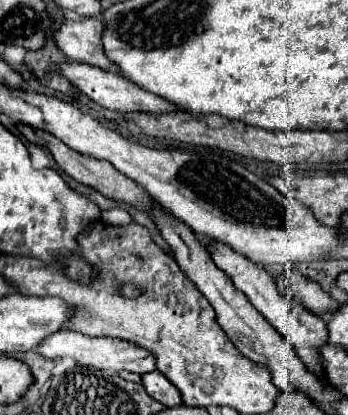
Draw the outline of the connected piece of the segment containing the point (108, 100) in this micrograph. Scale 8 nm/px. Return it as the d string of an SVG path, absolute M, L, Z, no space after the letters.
M65 61L65 63L59 65L59 75L63 75L81 93L85 93L91 101L95 101L97 105L101 105L105 109L113 109L113 111L153 111L153 113L177 111L175 105L167 103L165 99L161 99L161 97L157 97L149 91L139 89L131 81L123 79L119 73L115 75L115 71L105 71L105 69L91 67L91 65L85 65L85 63L77 63L77 61Z

